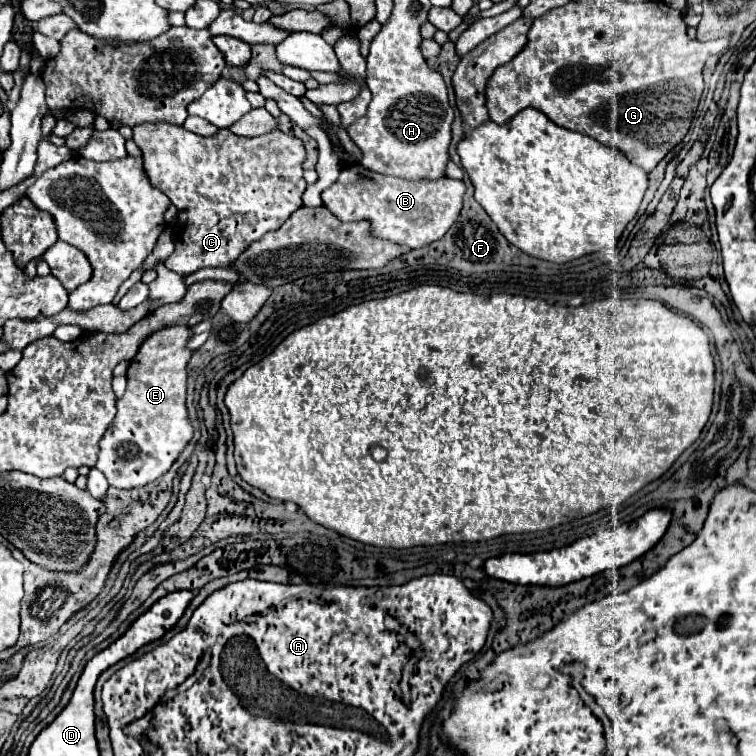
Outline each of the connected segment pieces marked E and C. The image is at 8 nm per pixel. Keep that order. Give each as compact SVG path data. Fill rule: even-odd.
M172 326L154 332L130 360L128 388L118 400L118 412L100 440L100 456L96 468L90 468L86 490L102 500L108 486L140 488L160 478L180 456L192 438L192 426L186 412L186 364L192 356L186 350L190 328ZM110 482L110 484L108 484Z
M138 124L134 128L134 142L142 150L144 170L150 182L160 188L170 202L178 208L174 228L174 252L166 260L168 268L180 276L192 274L200 268L228 266L248 244L260 240L264 234L278 230L288 216L302 206L306 182L302 178L302 164L306 150L302 140L288 136L280 130L256 138L232 134L228 128L218 130L214 136L200 136L174 124Z

